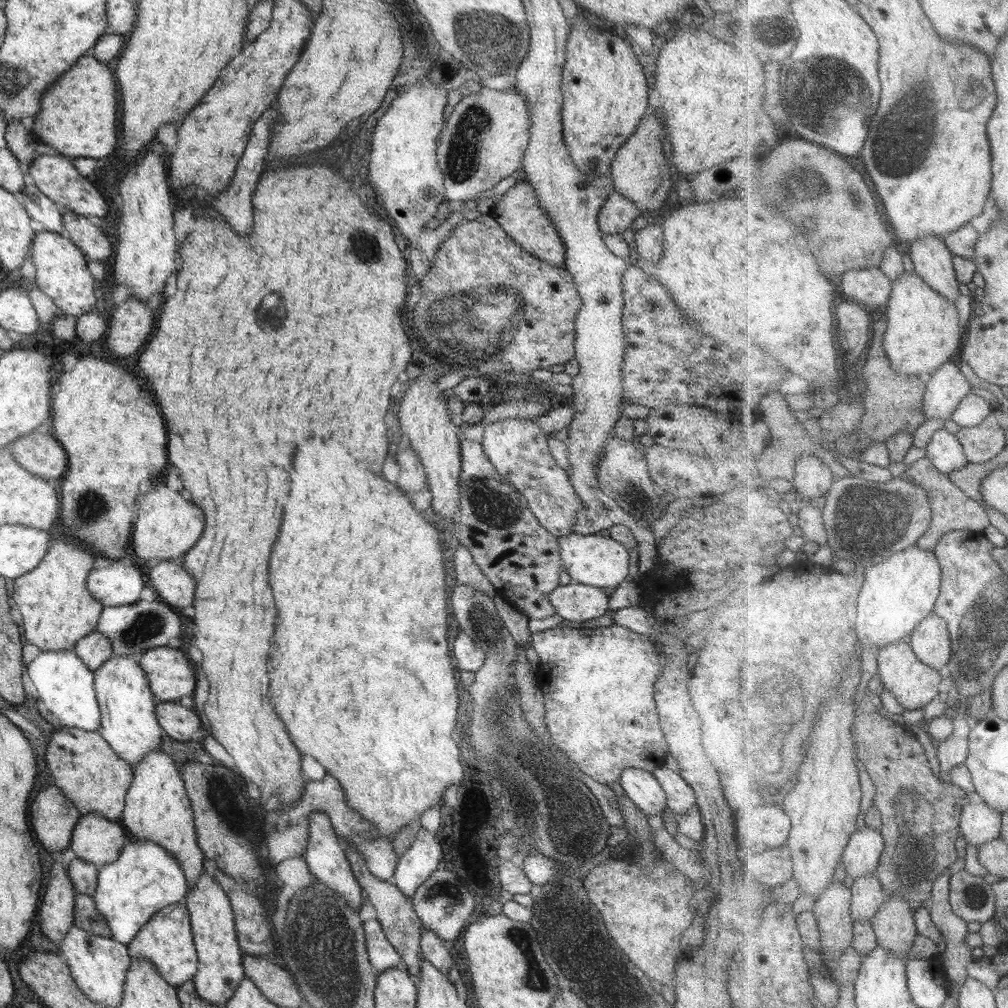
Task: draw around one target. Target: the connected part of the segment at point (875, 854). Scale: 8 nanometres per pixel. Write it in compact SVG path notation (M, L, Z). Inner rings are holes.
M868 825L862 827L852 837L844 854L846 872L854 880L877 872L886 850L886 838L881 830L875 830Z

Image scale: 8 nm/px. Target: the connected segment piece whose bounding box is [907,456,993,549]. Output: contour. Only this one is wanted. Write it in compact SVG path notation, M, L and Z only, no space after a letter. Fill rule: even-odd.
M926 456L924 459L912 464L908 467L907 475L916 480L928 490L932 510L934 511L934 520L932 526L928 529L920 540L918 545L926 549L935 549L938 543L946 533L954 530L974 529L976 531L983 531L992 526L993 522L987 508L978 502L975 498L968 496L960 486L952 483L951 478L946 473L942 472L930 457Z

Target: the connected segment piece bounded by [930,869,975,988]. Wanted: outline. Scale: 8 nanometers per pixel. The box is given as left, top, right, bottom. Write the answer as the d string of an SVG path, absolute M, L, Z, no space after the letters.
M948 869L944 876L935 884L935 891L930 904L932 916L948 940L947 950L940 955L944 968L950 977L951 983L960 983L960 988L968 981L968 966L974 960L974 947L970 947L970 921L954 911L952 905L952 878L955 875Z

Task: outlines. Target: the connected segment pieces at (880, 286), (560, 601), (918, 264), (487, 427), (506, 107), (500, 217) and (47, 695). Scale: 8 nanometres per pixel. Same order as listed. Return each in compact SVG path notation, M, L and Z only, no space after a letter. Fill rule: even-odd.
M881 267L849 271L840 287L848 300L858 300L867 307L888 305L894 297L894 283Z
M580 583L560 585L549 595L556 613L564 620L586 622L604 616L609 609L609 591Z
M927 236L911 244L911 257L915 272L922 276L936 291L944 293L952 301L962 296L955 258L945 237Z
M508 417L500 421L481 421L482 444L486 456L503 478L524 495L529 509L540 524L554 536L572 534L576 512L582 501L568 479L568 473L556 463L548 447L548 437L530 418Z
M516 86L503 91L486 87L480 90L480 94L460 100L436 141L445 199L457 205L462 204L474 199L480 192L494 188L500 180L520 169L530 142L530 118L532 115L528 103Z
M520 181L508 192L505 192L496 205L490 211L492 218L501 224L502 229L518 244L523 250L526 250L536 258L552 264L553 266L563 267L564 254L566 254L563 246L562 238L557 232L556 226L549 218L546 210L536 197L536 191L530 183Z
M43 651L28 664L26 672L38 689L40 701L36 702L41 716L53 724L54 730L80 728L94 732L100 729L101 709L96 699L94 671L76 655L76 651ZM57 720L61 721L63 727L57 726Z

